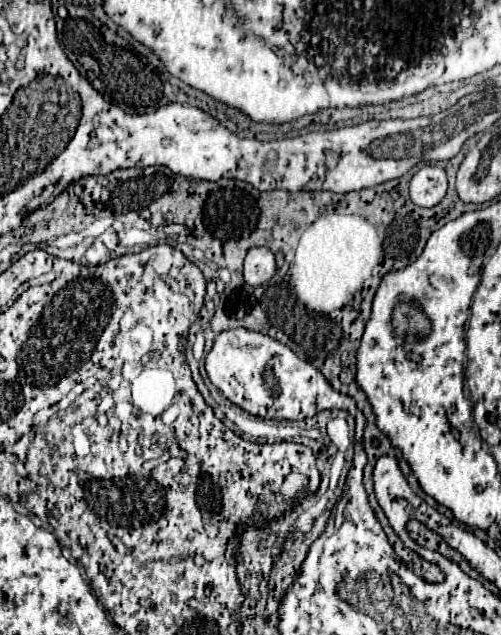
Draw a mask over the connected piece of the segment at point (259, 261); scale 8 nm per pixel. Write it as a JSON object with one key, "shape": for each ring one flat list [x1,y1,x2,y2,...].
{"shape":[[252,247,244,259,244,281,252,287,268,283,276,273,276,259,266,247]]}

